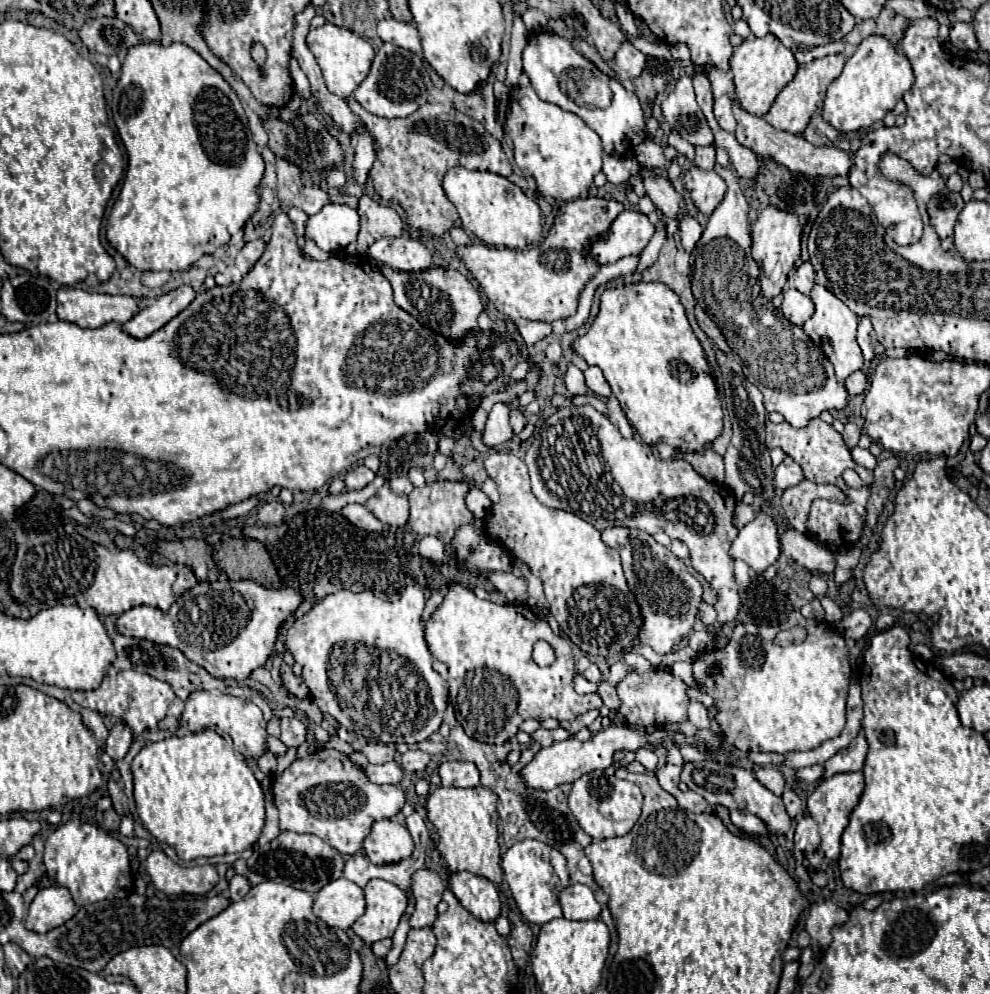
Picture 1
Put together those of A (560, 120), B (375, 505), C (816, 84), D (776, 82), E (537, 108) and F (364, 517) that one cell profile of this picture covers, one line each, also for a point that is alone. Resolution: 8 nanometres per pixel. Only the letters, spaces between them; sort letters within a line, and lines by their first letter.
A E
B
C
D
F

